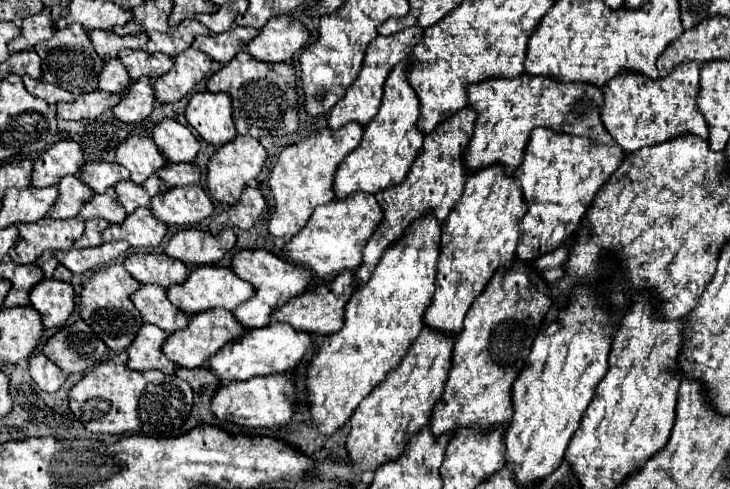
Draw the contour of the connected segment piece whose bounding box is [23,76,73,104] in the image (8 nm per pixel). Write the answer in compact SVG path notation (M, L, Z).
M23 76L23 84L25 84L25 88L27 88L33 96L45 100L47 104L71 102L71 100L73 100L73 94L71 94L71 92L67 92L67 90L63 90L63 88L59 88L59 86L53 86L53 84L49 84L49 82L45 82L43 78L35 80L35 78L29 78L29 76Z

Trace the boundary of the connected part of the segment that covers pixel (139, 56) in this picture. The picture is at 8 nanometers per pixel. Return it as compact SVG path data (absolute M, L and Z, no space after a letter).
M121 50L119 60L125 64L133 80L139 80L141 76L159 78L173 66L173 58L165 54L149 54L145 50Z

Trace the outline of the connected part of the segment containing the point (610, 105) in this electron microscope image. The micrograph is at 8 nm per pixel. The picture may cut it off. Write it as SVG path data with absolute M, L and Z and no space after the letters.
M683 62L673 68L665 78L645 78L639 72L617 74L605 86L605 104L601 120L613 140L625 150L635 152L643 146L653 146L673 138L675 134L695 134L707 138L707 122L695 106L699 92L699 62Z

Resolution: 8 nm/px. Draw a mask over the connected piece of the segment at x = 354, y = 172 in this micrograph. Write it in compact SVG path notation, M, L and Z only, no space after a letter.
M399 62L385 80L385 92L383 102L377 112L377 116L365 126L365 134L361 144L339 164L339 172L335 174L335 192L337 198L345 198L347 194L355 192L379 192L387 186L399 184L407 170L411 168L411 162L415 160L417 152L423 146L423 132L417 128L417 120L421 114L419 100L415 90L409 86L407 80L409 62Z

